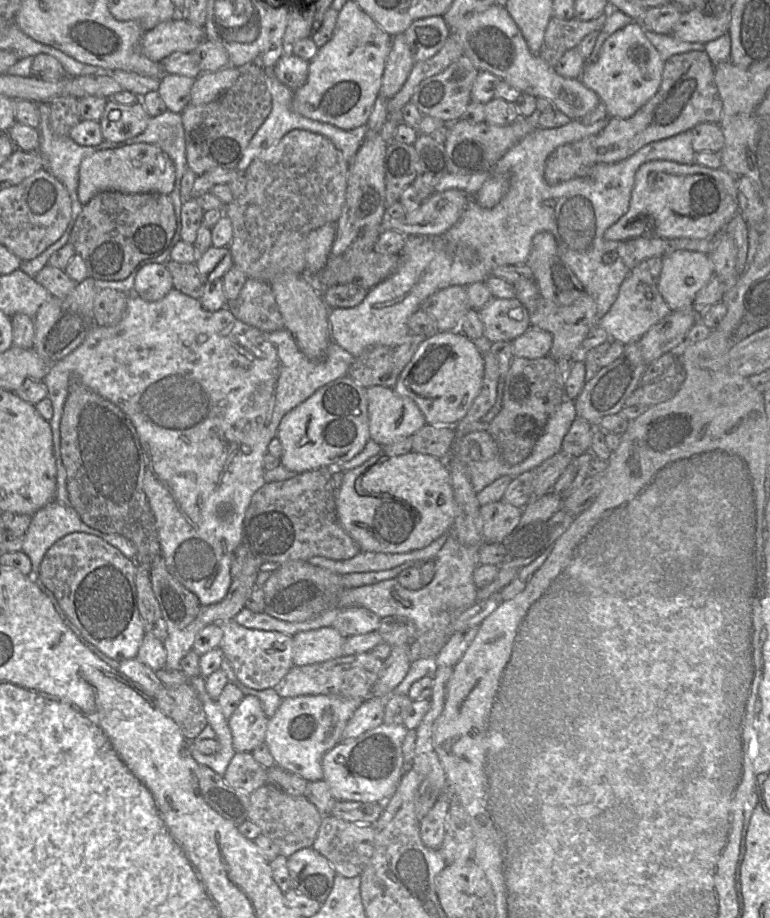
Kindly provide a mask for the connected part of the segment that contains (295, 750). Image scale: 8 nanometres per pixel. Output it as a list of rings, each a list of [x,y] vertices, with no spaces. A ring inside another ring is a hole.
[[[305,695],[282,699],[276,713],[268,720],[264,741],[275,765],[308,782],[323,780],[323,756],[342,742],[342,733],[348,720],[365,700],[334,695]]]

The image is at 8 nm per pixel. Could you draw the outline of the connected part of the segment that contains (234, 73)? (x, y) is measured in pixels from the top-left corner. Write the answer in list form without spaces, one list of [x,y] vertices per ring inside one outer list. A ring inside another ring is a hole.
[[[230,64],[215,72],[202,72],[191,87],[190,104],[201,105],[215,100],[234,85],[238,76],[238,68]]]

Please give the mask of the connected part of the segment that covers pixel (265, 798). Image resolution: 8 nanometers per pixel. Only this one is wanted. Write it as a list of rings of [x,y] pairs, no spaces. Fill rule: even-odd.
[[[266,783],[249,795],[247,819],[256,824],[261,833],[278,846],[280,854],[288,858],[302,848],[312,847],[323,815],[305,795],[291,796],[278,786]]]

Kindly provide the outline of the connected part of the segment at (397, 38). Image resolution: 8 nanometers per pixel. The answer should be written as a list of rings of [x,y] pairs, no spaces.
[[[404,33],[393,36],[379,96],[387,100],[393,98],[406,82],[414,63]]]

